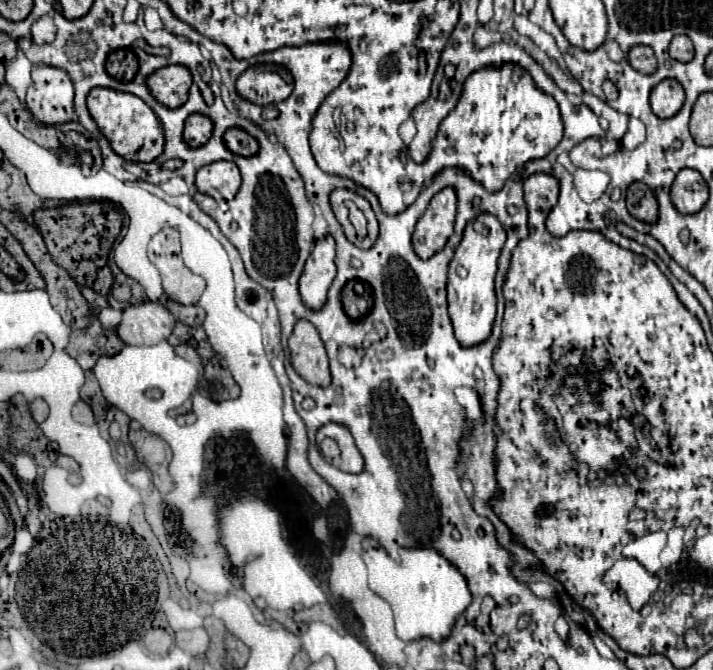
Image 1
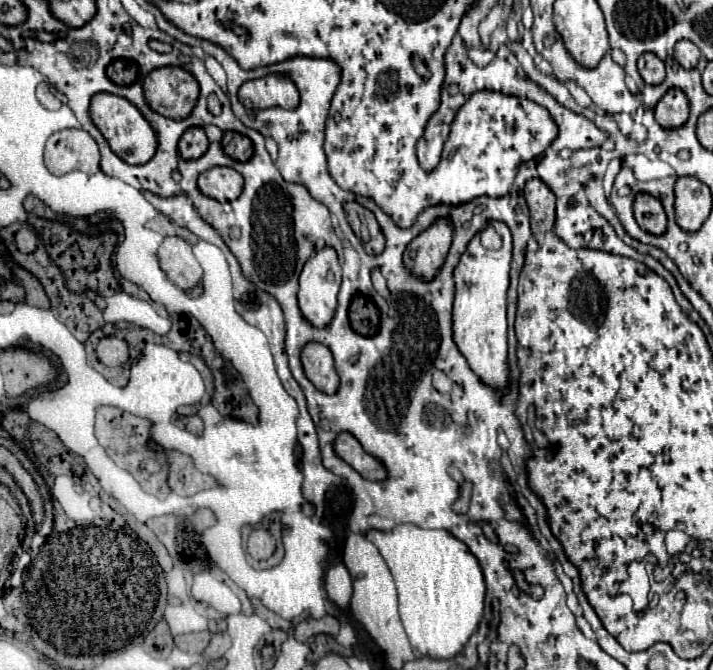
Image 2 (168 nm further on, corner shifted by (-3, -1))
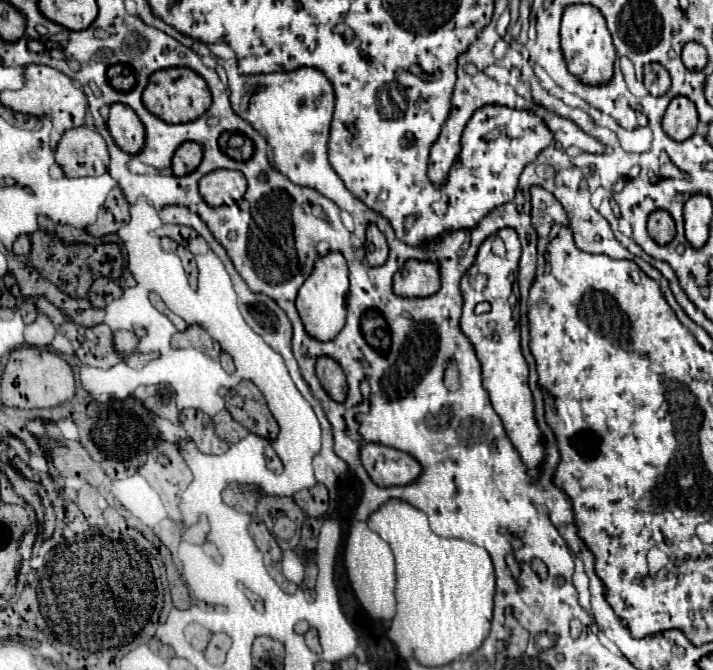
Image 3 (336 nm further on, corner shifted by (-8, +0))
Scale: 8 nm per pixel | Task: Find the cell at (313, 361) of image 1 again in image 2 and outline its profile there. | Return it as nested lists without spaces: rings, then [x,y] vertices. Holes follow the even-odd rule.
[[[307,343],[303,347],[303,369],[307,379],[323,393],[333,395],[339,389],[339,375],[333,365],[331,351],[321,343]]]

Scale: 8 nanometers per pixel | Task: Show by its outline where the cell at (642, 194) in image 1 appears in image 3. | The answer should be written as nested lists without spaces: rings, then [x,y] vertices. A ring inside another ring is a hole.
[[[654,210],[648,216],[648,232],[658,244],[668,244],[676,234],[672,216],[666,210]]]

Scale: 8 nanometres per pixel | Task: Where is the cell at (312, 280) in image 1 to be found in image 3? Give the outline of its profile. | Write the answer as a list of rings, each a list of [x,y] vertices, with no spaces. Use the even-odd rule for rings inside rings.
[[[330,252],[316,260],[312,274],[298,290],[296,308],[304,322],[306,332],[316,340],[332,340],[346,322],[346,296],[348,296],[348,268],[340,252]]]

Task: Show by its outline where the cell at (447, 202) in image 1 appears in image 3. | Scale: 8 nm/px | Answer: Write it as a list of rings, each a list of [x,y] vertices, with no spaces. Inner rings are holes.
[[[408,260],[394,274],[394,292],[406,298],[430,296],[440,290],[440,266],[432,260]]]

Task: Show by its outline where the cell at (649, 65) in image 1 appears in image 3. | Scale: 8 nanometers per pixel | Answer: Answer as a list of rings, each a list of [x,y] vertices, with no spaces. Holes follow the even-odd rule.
[[[650,62],[644,66],[644,86],[652,96],[662,96],[668,92],[670,88],[670,74],[668,70],[658,64],[658,62]]]

